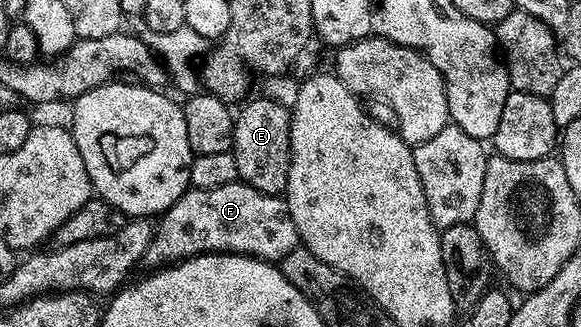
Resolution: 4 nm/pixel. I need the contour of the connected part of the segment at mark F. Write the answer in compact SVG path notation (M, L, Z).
M238 180L223 184L223 188L186 190L170 210L160 215L143 262L149 268L164 268L200 254L241 254L250 258L280 260L298 246L295 220L291 220L289 203L284 197L264 194Z

